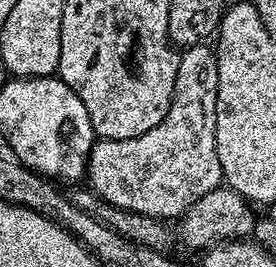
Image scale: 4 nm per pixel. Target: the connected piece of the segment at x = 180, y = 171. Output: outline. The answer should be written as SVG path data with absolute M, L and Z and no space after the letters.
M211 45L187 47L180 55L176 91L166 116L150 132L130 140L96 140L88 157L86 182L109 206L161 220L179 219L206 192L221 189L224 173L218 164L216 109L218 108L218 60Z

